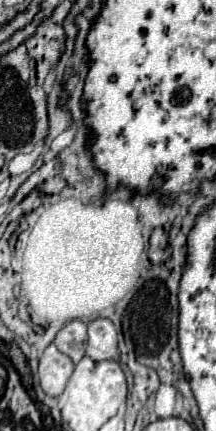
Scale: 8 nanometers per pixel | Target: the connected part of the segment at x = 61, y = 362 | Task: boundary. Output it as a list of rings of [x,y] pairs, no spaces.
[[[49,344],[39,360],[39,380],[47,396],[59,396],[73,374],[73,360],[59,352],[55,344]]]

